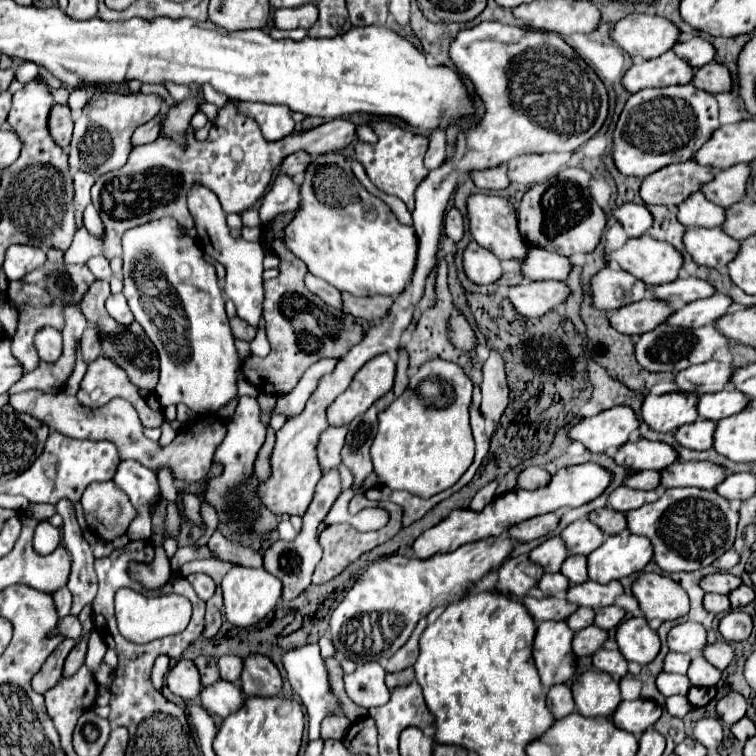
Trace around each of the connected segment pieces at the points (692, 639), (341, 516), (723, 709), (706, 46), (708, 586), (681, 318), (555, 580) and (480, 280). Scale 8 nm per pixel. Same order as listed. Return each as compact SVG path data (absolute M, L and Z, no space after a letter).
M683 622L671 628L667 636L667 644L671 652L695 652L701 654L707 644L707 632L701 624Z
M357 486L355 488L349 488L349 490L343 490L339 494L339 498L335 500L333 508L329 510L327 518L325 518L325 524L335 524L335 522L347 522L349 520L349 512L347 512L347 506L351 502L351 498L357 496Z
M729 692L723 700L719 700L717 712L719 712L721 720L731 726L731 724L735 724L737 720L741 720L745 716L747 700L739 692Z
M695 36L691 40L683 40L683 42L675 44L675 54L679 58L687 60L693 68L701 68L701 66L713 62L717 52L715 52L715 48L707 40Z
M715 572L715 574L703 578L703 590L717 592L717 594L729 594L731 590L739 588L741 584L743 584L741 578L729 574L729 572Z
M715 294L715 296L707 298L707 300L695 300L695 302L683 306L681 310L677 310L671 316L669 324L685 326L685 328L697 328L697 326L713 324L721 316L725 316L731 306L733 306L733 300L729 296Z
M561 572L557 574L543 574L543 578L537 584L545 596L563 596L569 588L569 580L567 576L563 576Z
M475 240L467 246L463 254L463 266L467 270L467 276L475 284L493 284L501 278L503 268L495 254L491 254L487 248L481 248L475 244Z

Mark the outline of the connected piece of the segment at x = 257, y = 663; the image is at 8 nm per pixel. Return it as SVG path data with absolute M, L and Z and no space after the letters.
M249 654L243 660L241 690L245 696L275 696L283 686L277 666L263 654Z

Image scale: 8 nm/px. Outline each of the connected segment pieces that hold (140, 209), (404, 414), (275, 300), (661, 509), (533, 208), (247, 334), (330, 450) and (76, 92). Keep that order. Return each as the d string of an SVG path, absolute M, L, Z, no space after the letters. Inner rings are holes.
M227 104L227 108L219 110L219 118L213 122L209 138L199 142L193 136L193 128L187 132L189 148L179 148L173 140L161 140L157 138L151 144L133 148L125 166L121 166L115 172L101 174L97 182L91 188L91 200L97 208L101 222L103 222L103 236L97 238L89 234L87 228L79 228L71 248L65 252L63 260L67 264L83 264L93 256L121 256L121 236L127 228L163 218L163 216L175 216L179 224L185 228L191 228L191 214L187 210L187 188L193 182L203 184L205 188L211 188L219 200L225 212L237 212L251 208L265 192L267 184L271 182L273 170L283 162L285 156L291 152L307 150L313 156L329 154L329 152L341 152L345 150L353 140L357 140L357 124L345 118L335 118L331 122L325 122L313 130L285 136L277 142L263 140L259 126L253 120L247 120L247 116L239 116L235 112L235 104ZM233 148L241 150L241 158L231 162L229 154Z
M441 358L423 364L409 380L409 388L391 402L391 406L379 412L379 432L371 446L373 468L379 474L379 482L395 490L407 490L411 494L431 498L447 488L451 488L471 466L475 456L475 442L469 424L469 404L471 404L473 382L465 370Z
M297 210L283 212L283 214L275 216L267 226L263 226L261 242L271 254L275 254L279 258L279 276L265 282L265 304L263 304L263 320L265 320L265 332L267 332L267 340L271 344L271 352L269 352L267 358L249 356L243 364L245 378L259 392L267 392L267 394L275 394L275 396L289 394L295 388L295 384L299 382L299 378L303 376L303 372L311 364L315 364L317 360L321 360L321 358L343 358L363 338L363 328L355 322L353 316L347 316L345 312L331 308L329 304L325 304L321 298L317 298L315 294L311 294L307 290L307 286L303 282L303 270L307 270L307 266L285 246L285 226L291 222L291 218L295 214L297 214Z
M667 488L657 502L627 512L629 530L649 536L655 548L655 562L663 572L695 572L709 566L717 556L733 548L737 522L739 512L715 490L703 488Z
M565 168L557 178L549 178L529 188L519 206L519 230L529 244L551 248L561 256L593 252L607 224L607 214L591 198L589 182L593 176L583 168Z
M237 316L237 318L231 320L231 332L233 332L235 338L245 340L245 342L251 342L251 340L255 338L255 334L257 334L257 328L253 328L251 324L247 324L245 320L241 320L241 318Z
M331 426L321 434L319 442L319 464L323 472L337 468L341 464L341 448L345 444L347 426Z
M85 87L76 88L70 92L67 105L71 110L73 118L82 112L87 102L88 102L88 94L87 89Z

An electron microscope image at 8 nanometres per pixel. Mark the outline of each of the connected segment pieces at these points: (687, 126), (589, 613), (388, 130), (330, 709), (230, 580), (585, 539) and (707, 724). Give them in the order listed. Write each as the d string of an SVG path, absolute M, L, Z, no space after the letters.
M693 84L647 88L635 92L619 116L615 126L613 160L621 174L645 178L663 166L693 158L717 128L719 108L713 94L699 90Z
M579 608L573 616L567 618L567 624L569 624L571 630L579 632L579 630L591 626L593 624L593 618L595 618L595 612L591 608Z
M375 122L371 124L373 130L377 132L379 136L379 142L377 144L357 144L355 148L355 160L363 164L369 180L385 194L391 194L391 196L397 196L399 200L405 202L405 206L411 208L415 206L415 190L417 186L427 178L427 168L423 166L423 156L427 152L427 146L429 146L429 140L425 136L419 136L419 134L413 134L393 122Z
M307 644L301 648L295 648L291 652L287 652L283 656L283 666L287 670L289 682L293 686L293 690L299 694L301 702L307 708L307 716L309 716L309 740L317 740L319 738L319 728L321 728L321 720L331 716L331 714L341 714L341 702L339 698L333 694L331 684L329 684L329 674L325 668L325 662L319 654L319 646L317 644Z
M233 566L225 578L221 580L223 590L223 610L225 618L233 626L251 626L261 622L279 602L281 598L281 580L271 576L265 568L245 568L245 566Z
M577 520L573 524L569 524L561 538L565 540L567 544L567 550L571 554L585 554L589 556L593 550L597 550L603 540L605 540L605 534L601 528L595 528L593 522L589 520Z
M701 718L695 728L693 728L693 736L707 748L707 750L717 750L717 746L723 740L723 726L721 720L717 718Z

